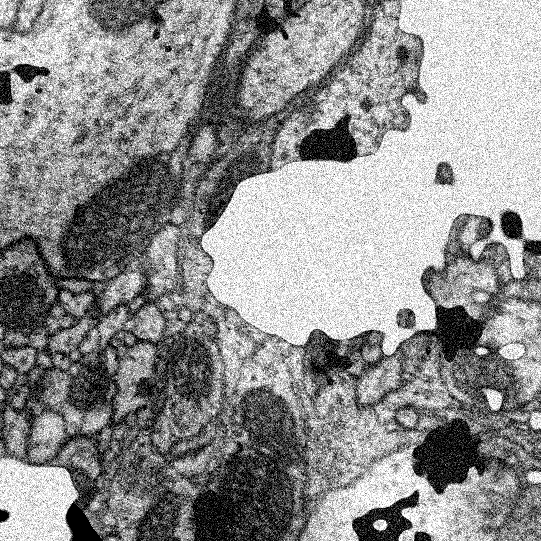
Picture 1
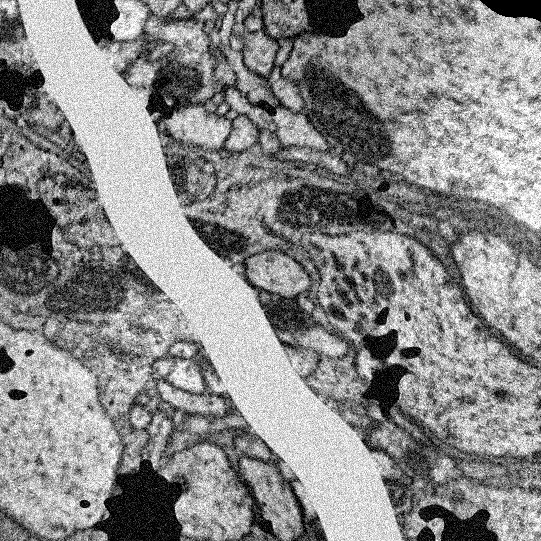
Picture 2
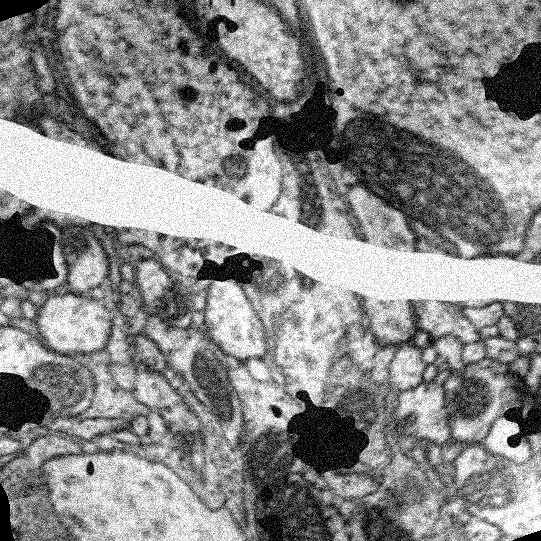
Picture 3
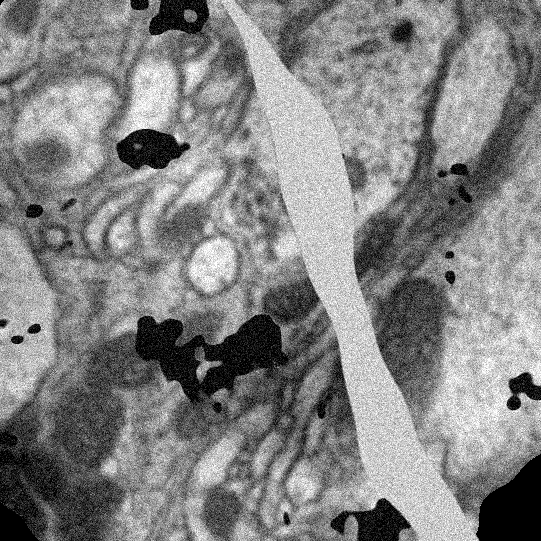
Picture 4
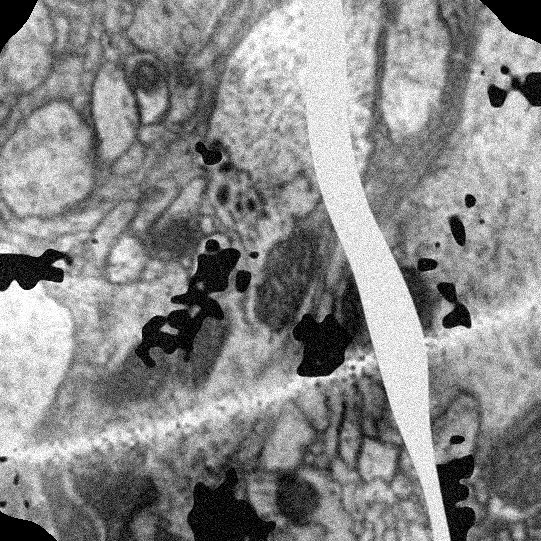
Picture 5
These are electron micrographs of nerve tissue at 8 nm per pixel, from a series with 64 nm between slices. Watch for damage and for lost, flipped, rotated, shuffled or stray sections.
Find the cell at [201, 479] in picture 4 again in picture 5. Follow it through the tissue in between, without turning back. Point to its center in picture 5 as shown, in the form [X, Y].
[293, 431]

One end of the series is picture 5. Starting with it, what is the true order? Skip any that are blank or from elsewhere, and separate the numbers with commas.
5, 2, 4, 1, 3

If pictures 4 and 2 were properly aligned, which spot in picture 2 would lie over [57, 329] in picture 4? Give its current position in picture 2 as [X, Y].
[64, 353]

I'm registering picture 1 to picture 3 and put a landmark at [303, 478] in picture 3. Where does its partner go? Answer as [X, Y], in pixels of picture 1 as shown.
[239, 449]

